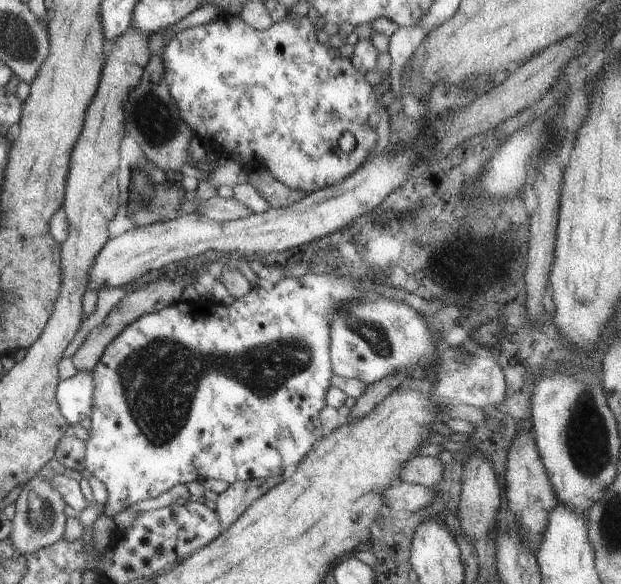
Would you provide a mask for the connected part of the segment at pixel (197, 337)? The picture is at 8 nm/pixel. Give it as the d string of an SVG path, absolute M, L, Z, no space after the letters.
M302 275L299 279L283 278L272 285L263 284L251 288L243 297L228 301L229 311L223 317L209 316L209 313L198 311L193 304L188 312L179 311L180 303L165 306L148 314L140 315L125 326L105 347L92 369L93 393L88 438L84 441L84 469L101 483L105 484L107 499L103 505L104 515L112 518L115 513L126 509L131 503L146 498L156 497L167 491L176 483L187 484L193 480L211 477L227 483L249 478L270 478L286 475L304 457L308 449L320 439L322 425L319 424L319 410L326 406L325 394L331 387L330 377L333 375L329 353L329 326L332 314L346 302L358 298L387 298L394 302L399 299L388 295L381 285L369 281L353 281L353 279L337 279L335 275Z

